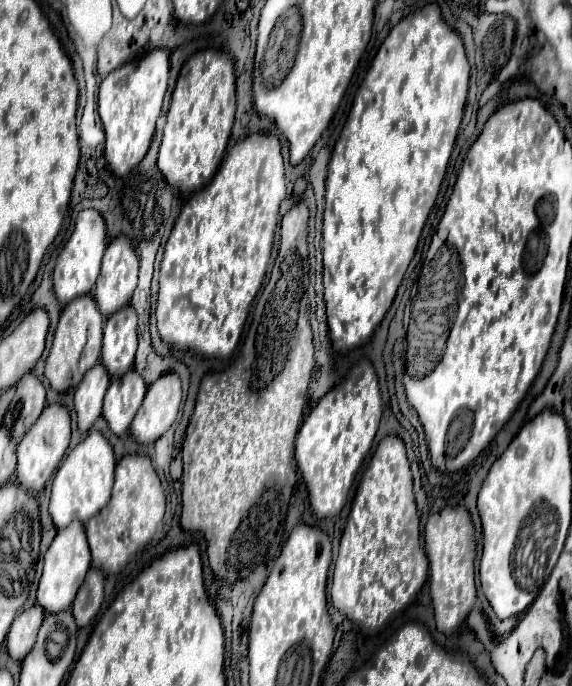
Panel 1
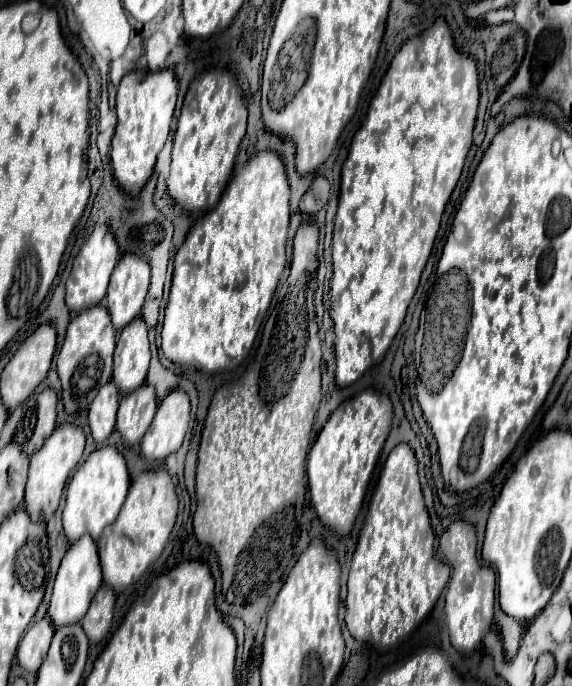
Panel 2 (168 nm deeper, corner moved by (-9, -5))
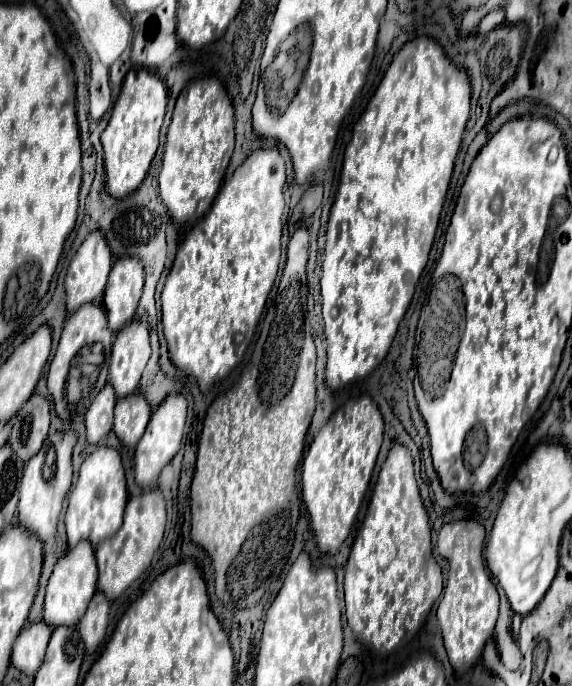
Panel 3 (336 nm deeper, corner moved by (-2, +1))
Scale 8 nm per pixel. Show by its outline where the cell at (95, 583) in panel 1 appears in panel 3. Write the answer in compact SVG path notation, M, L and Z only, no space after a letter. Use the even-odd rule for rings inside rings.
M98 590L92 602L88 604L86 614L78 622L78 632L80 632L80 638L84 638L88 652L94 652L104 640L106 626L108 626L108 612L110 612L110 602Z

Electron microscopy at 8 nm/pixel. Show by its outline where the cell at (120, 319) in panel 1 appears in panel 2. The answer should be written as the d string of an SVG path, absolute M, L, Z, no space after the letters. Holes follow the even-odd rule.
M137 316L127 328L123 328L117 348L115 348L115 366L113 366L113 382L117 384L123 396L137 390L147 376L151 360L147 326L141 316Z

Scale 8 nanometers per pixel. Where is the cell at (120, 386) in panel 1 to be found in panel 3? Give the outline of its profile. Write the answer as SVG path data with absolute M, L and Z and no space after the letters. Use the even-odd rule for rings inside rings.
M140 392L120 398L114 410L114 434L124 442L124 446L134 448L144 434L150 418L150 406Z

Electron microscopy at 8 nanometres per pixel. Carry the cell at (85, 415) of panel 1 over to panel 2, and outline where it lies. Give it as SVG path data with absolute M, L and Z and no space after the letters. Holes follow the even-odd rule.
M113 382L105 384L89 406L89 426L95 442L103 442L115 430L115 416L119 408L119 388Z

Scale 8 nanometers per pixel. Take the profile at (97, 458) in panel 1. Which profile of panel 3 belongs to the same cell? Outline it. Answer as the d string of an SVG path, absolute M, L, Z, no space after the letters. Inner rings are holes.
M100 446L82 462L76 486L68 494L68 508L64 516L68 546L74 548L82 538L90 540L92 546L98 546L102 540L110 538L122 526L126 500L128 494L126 494L126 480L120 454L114 448Z

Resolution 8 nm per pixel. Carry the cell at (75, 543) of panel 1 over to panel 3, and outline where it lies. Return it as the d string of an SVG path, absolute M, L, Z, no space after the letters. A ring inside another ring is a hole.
M80 540L74 548L70 548L62 558L58 558L52 576L46 586L44 600L44 622L48 626L74 626L84 616L84 610L96 592L96 558L94 548L88 540Z

